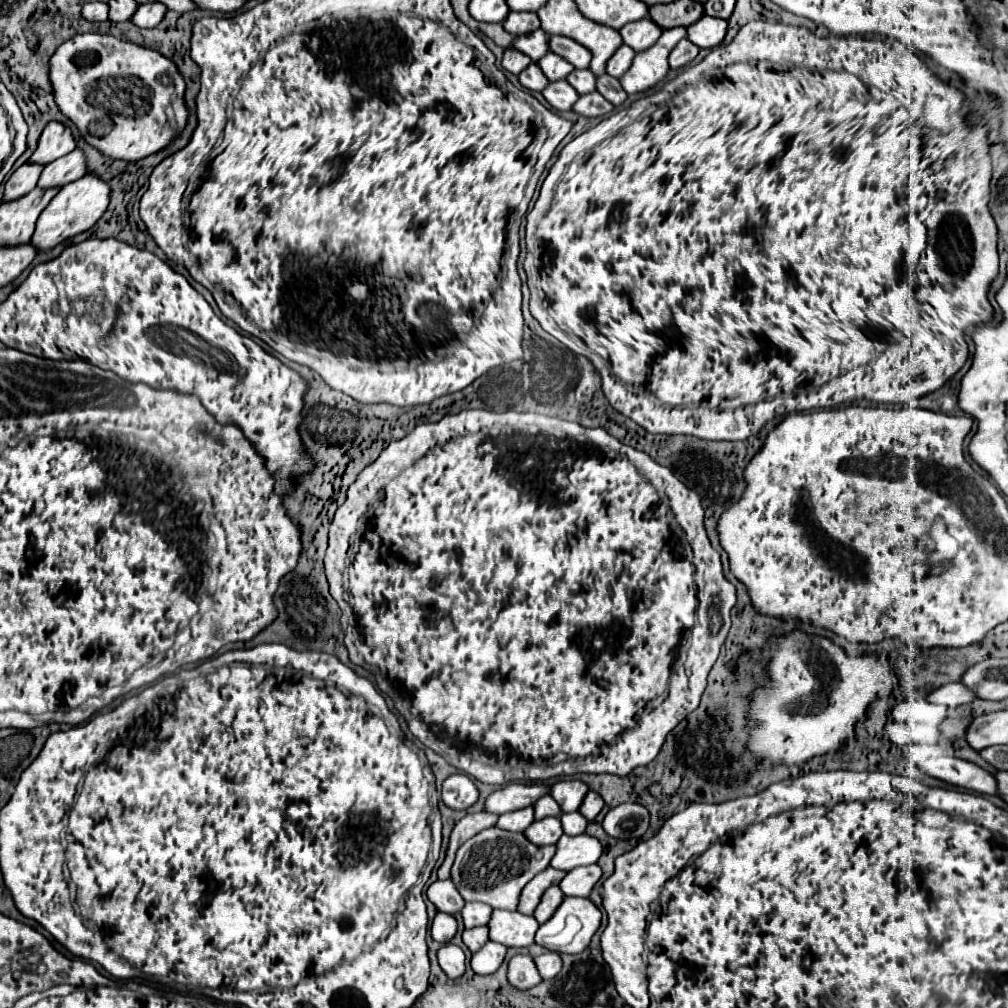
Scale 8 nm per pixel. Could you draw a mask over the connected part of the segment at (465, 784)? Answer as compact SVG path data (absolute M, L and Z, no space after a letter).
M455 773L443 781L441 799L451 809L469 809L479 799L479 791L467 775Z

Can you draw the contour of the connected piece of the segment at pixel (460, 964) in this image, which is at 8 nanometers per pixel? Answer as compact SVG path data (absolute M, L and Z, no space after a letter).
M453 943L441 945L441 949L437 951L437 961L439 961L439 967L445 971L445 975L449 979L457 979L457 977L461 977L465 973L463 949L453 945Z

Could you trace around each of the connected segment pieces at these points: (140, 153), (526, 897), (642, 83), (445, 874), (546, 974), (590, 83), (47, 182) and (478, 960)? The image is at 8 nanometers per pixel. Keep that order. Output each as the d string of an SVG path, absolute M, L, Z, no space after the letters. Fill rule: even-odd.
M85 33L75 35L63 45L59 45L53 57L49 59L49 81L59 111L75 123L81 139L85 139L105 157L123 161L143 159L169 145L169 141L173 141L175 135L187 123L187 109L183 101L185 81L177 71L175 63L153 49L139 47L129 41L119 41L111 35ZM87 99L95 99L95 105L87 103Z
M549 867L545 869L545 873L539 873L533 881L529 881L529 885L521 891L521 897L519 897L519 905L517 905L517 911L523 913L523 915L533 915L535 907L539 905L541 901L541 895L551 887L551 885L559 885L559 881L565 877L565 873Z
M685 27L667 29L665 33L661 33L661 41L657 41L657 45L637 53L629 71L619 79L625 93L627 95L643 93L655 87L659 81L663 81L669 71L667 57L683 37L685 37Z
M487 811L471 813L471 815L465 815L461 821L457 821L457 825L451 831L447 855L445 855L445 859L443 859L443 863L441 863L439 871L437 871L439 879L449 879L449 871L451 871L451 865L453 865L453 859L455 859L455 853L457 853L459 845L463 845L467 839L471 839L479 831L493 827L495 823L497 823L497 815L487 813Z
M545 953L539 957L533 957L537 971L541 979L553 979L561 971L561 957L557 953Z
M575 69L573 73L569 73L567 81L569 85L573 85L573 89L577 89L579 95L595 91L595 75L589 69Z
M79 149L73 153L59 157L57 161L45 165L41 171L41 177L37 181L39 189L53 189L53 187L65 187L67 183L73 183L85 175L85 157Z
M487 941L487 945L483 945L477 953L473 953L469 965L477 975L491 975L503 963L505 951L507 951L505 945L497 945L495 941Z

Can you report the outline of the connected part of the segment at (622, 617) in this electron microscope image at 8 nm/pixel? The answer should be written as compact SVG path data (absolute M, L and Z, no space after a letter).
M487 409L459 411L455 415L445 415L437 423L423 423L423 425L415 427L415 431L411 431L407 437L403 437L399 441L391 441L383 449L379 459L373 461L355 479L355 483L347 489L347 499L337 509L337 513L331 521L329 547L327 547L327 555L325 555L325 575L327 575L329 587L331 587L331 595L343 611L341 627L345 633L345 647L349 651L351 663L365 667L375 677L379 691L393 699L395 709L407 721L409 731L425 747L433 749L437 755L441 755L443 759L447 759L451 765L455 765L463 773L471 775L473 779L477 779L481 783L491 783L491 785L505 785L509 781L547 781L551 777L563 777L563 775L575 775L575 773L611 773L617 777L625 777L635 767L649 765L657 757L661 745L665 743L667 733L685 715L689 715L693 709L697 709L699 699L701 699L705 685L707 685L707 675L709 675L709 671L719 655L719 649L729 633L729 627L731 627L729 611L735 605L735 587L725 579L719 553L711 547L705 527L703 527L703 507L701 507L699 495L695 491L687 489L671 473L671 469L655 463L647 453L641 453L629 445L623 445L621 441L611 437L605 429L587 429L587 427L581 427L579 423L565 421L559 417L545 417L545 415L537 415L537 413L517 413L517 411L505 411L505 413L495 413L495 411L487 411Z

